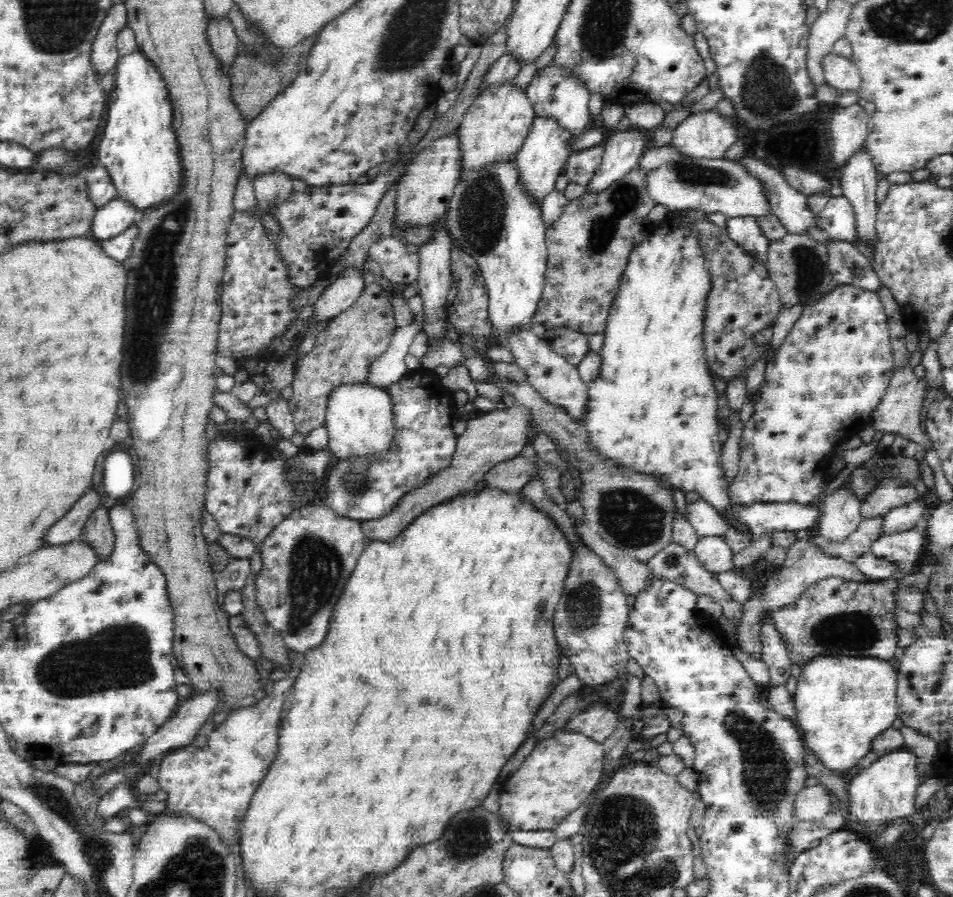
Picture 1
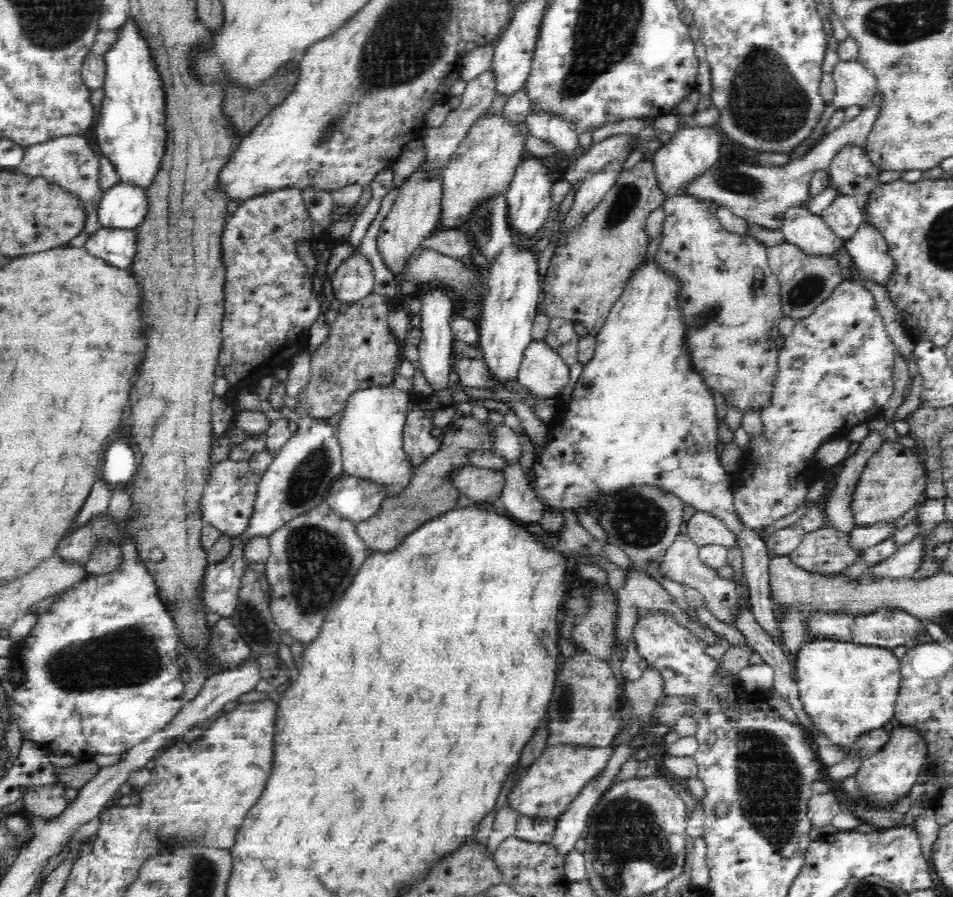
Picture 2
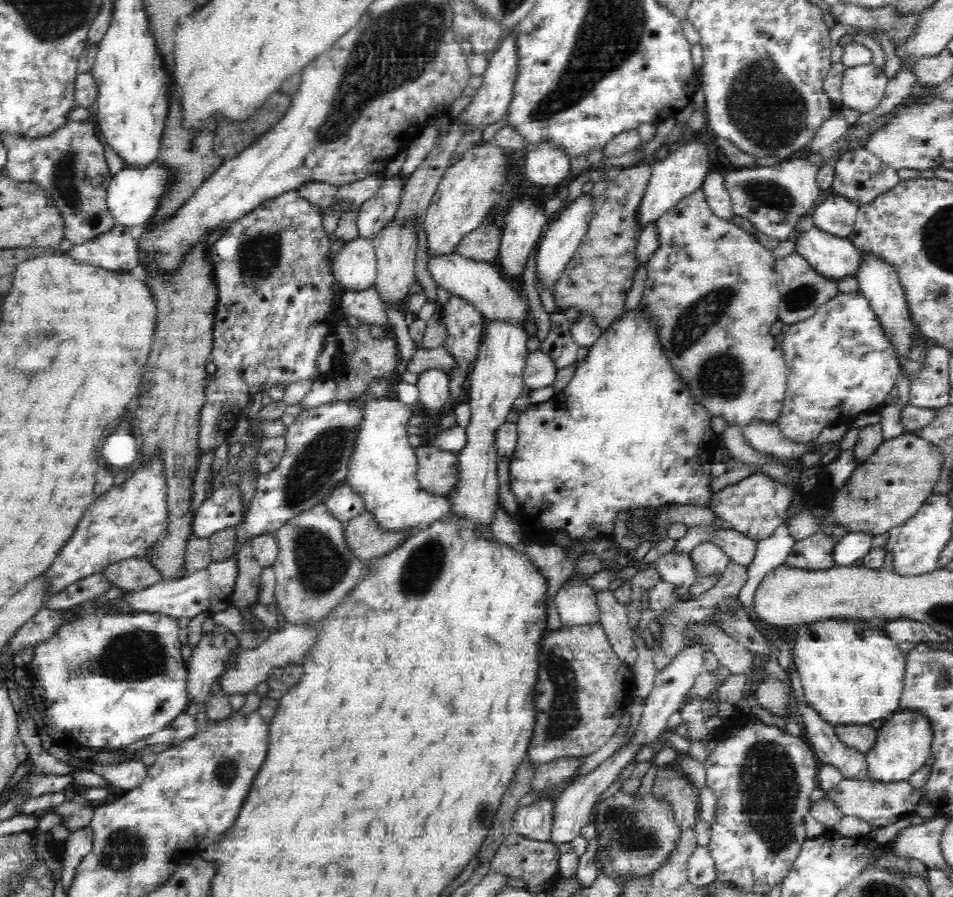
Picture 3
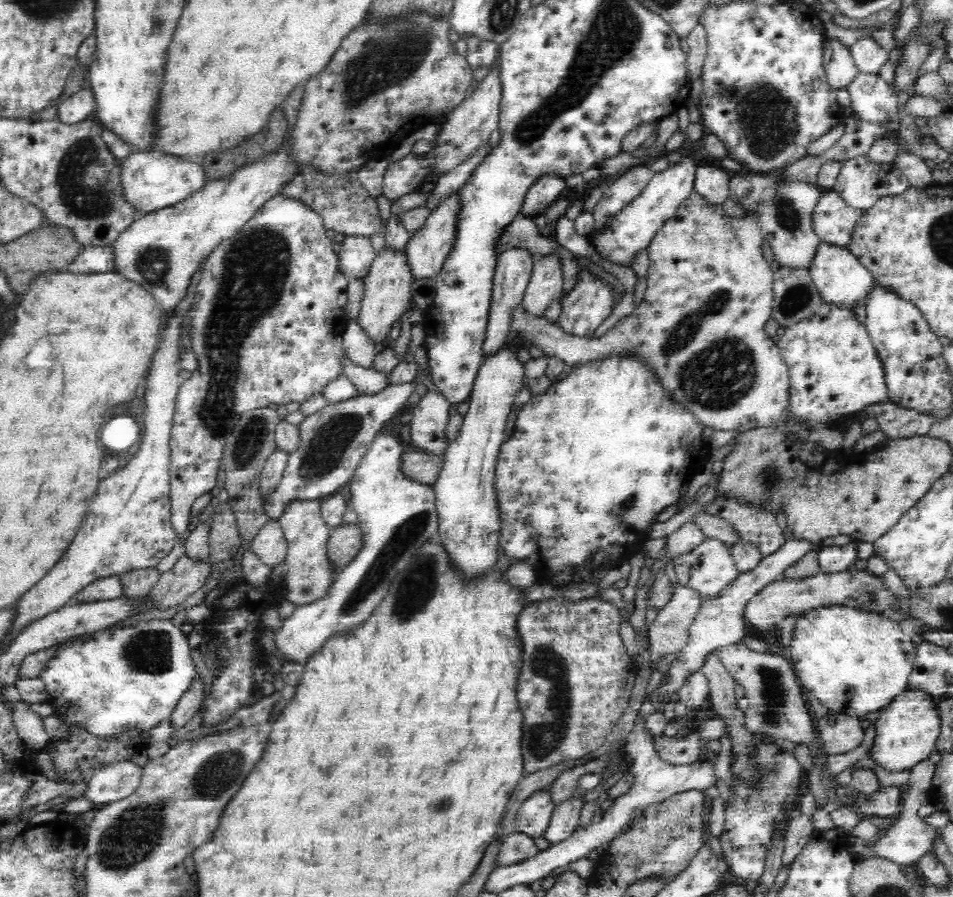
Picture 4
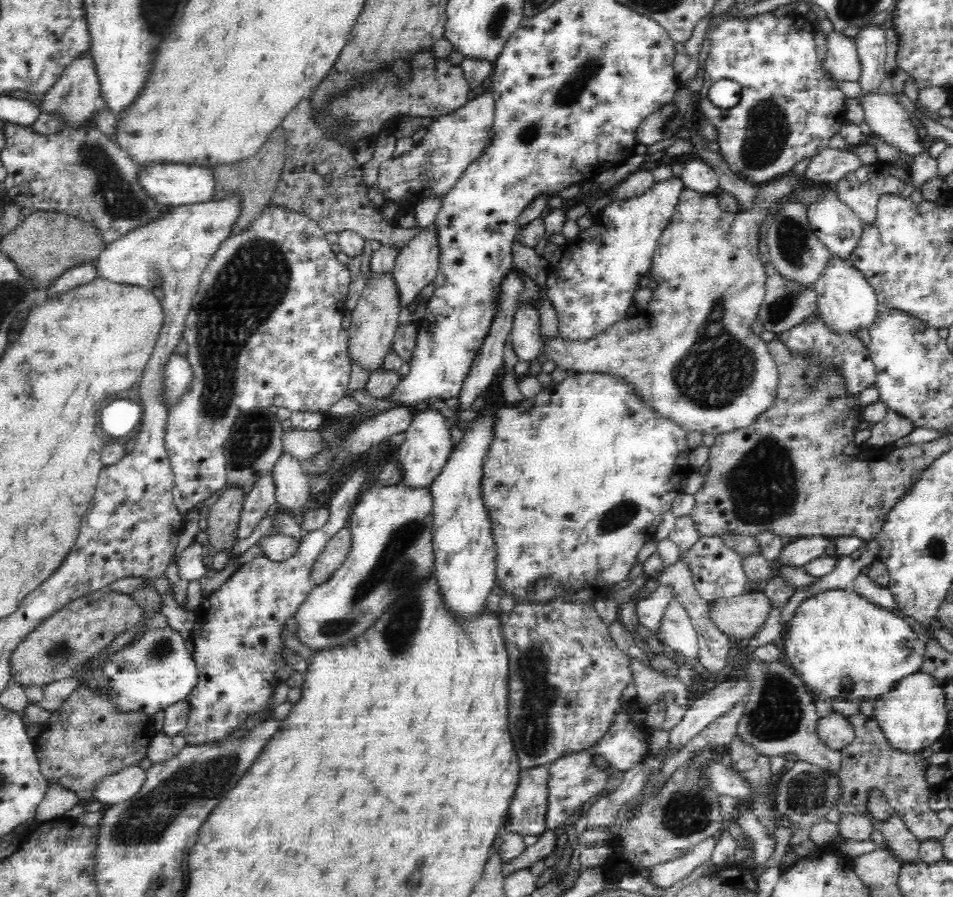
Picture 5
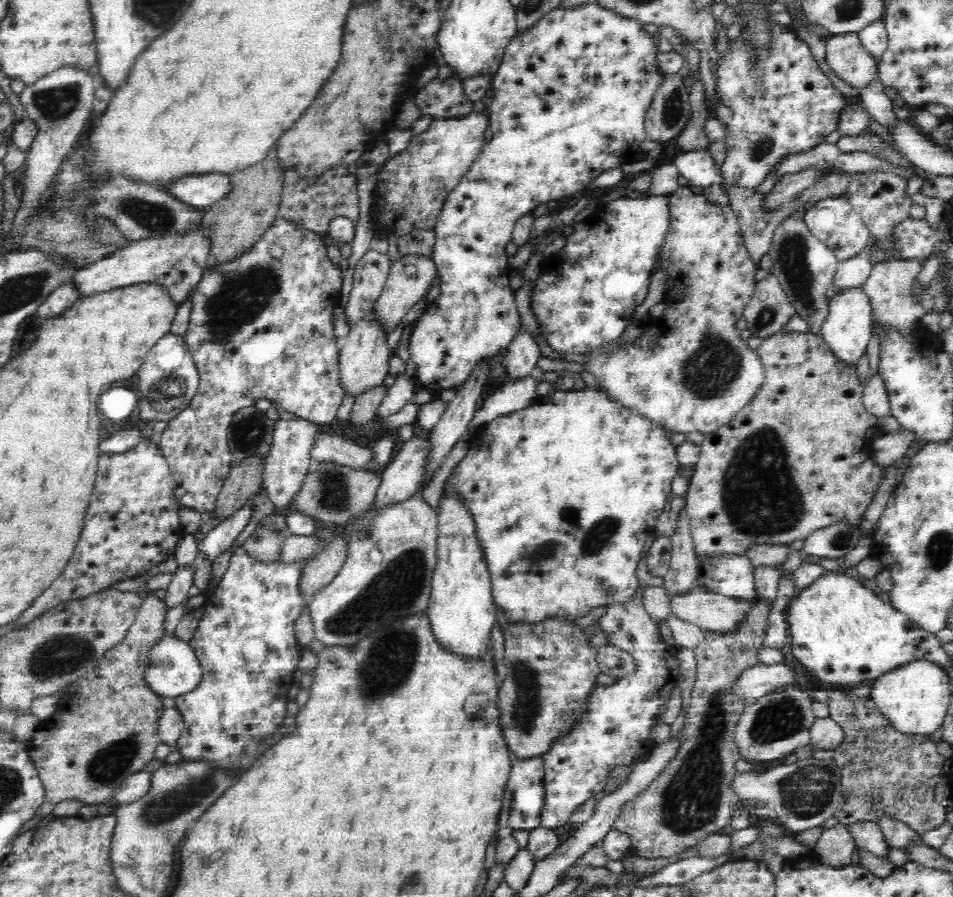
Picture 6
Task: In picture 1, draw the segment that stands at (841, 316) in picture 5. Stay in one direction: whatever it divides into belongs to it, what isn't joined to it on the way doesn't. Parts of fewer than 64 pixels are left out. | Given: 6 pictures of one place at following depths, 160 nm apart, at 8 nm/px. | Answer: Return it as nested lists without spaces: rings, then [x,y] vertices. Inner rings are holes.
[[[748,154],[735,162],[759,182],[770,212],[779,218],[787,233],[806,234],[816,227],[816,214],[808,211],[808,197],[795,190],[777,168]]]

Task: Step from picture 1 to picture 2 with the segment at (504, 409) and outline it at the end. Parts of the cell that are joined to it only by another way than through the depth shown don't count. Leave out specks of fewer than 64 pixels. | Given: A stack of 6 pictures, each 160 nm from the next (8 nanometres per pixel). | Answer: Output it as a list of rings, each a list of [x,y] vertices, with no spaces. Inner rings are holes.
[[[470,416],[454,417],[447,425],[448,430],[442,438],[440,450],[428,460],[420,464],[420,469],[413,474],[411,481],[399,492],[386,497],[380,510],[372,518],[356,524],[356,533],[366,543],[370,551],[391,551],[398,546],[403,538],[410,534],[428,519],[442,514],[447,510],[454,510],[460,500],[460,489],[454,483],[454,477],[470,464],[472,452],[494,450],[494,434],[496,424],[491,421],[482,422]]]

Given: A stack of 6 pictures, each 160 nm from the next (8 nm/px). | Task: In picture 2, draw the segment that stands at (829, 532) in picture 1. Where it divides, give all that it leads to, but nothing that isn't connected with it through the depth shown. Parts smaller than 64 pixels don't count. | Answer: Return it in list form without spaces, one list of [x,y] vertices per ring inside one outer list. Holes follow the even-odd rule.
[[[869,431],[860,442],[860,448],[841,465],[842,472],[836,478],[836,486],[828,498],[821,500],[821,510],[827,526],[838,532],[850,534],[856,528],[856,519],[852,513],[852,498],[858,480],[866,468],[867,460],[882,446],[881,432]]]

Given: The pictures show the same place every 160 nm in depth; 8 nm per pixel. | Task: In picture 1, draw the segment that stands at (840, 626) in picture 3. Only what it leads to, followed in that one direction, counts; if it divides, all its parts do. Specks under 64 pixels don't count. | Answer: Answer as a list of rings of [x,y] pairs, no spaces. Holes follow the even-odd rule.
[[[820,656],[802,666],[798,686],[793,695],[797,724],[804,747],[816,760],[840,777],[848,779],[864,756],[873,752],[874,740],[888,730],[897,718],[897,672],[889,662],[879,658],[850,658],[849,656]]]

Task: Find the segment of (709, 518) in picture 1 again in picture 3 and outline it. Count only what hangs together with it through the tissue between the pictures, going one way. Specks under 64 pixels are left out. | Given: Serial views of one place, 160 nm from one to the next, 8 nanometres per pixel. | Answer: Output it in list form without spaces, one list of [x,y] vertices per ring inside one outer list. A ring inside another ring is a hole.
[[[719,521],[687,527],[687,533],[676,541],[674,549],[690,553],[700,544],[710,542],[719,546],[731,561],[748,566],[755,557],[756,541]]]

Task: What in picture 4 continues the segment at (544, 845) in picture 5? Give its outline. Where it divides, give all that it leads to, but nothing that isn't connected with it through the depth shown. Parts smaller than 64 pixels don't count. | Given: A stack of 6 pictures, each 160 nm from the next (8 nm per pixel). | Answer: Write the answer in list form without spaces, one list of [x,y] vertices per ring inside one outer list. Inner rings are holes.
[[[582,788],[579,789],[580,792],[574,798],[567,799],[560,806],[555,806],[543,836],[550,845],[566,840],[577,829],[581,809],[583,808],[582,796],[586,792]]]

